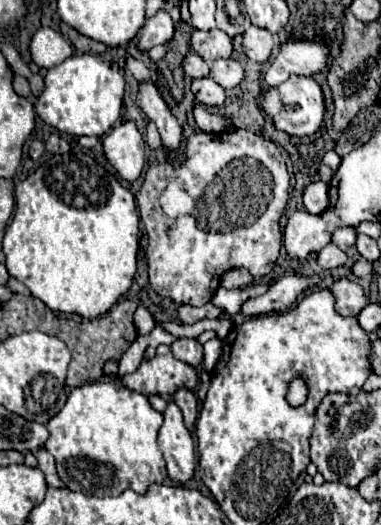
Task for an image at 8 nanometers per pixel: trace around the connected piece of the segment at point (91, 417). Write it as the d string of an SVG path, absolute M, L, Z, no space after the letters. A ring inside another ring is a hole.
M116 380L88 382L76 386L70 392L64 408L46 424L50 430L50 438L44 444L44 448L56 458L58 476L72 492L104 498L104 496L122 494L124 490L130 488L136 490L136 494L144 494L144 490L148 490L152 482L166 480L166 464L156 442L162 424L164 424L162 412L152 408L146 394L134 392Z

